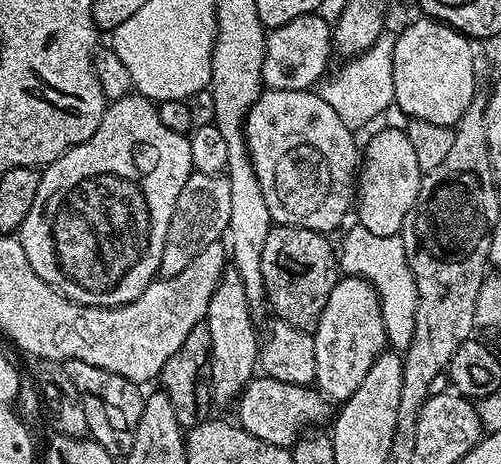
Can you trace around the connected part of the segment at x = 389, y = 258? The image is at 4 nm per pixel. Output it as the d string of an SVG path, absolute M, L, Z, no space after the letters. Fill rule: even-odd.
M358 223L352 225L345 235L343 247L338 250L338 268L342 274L362 277L374 286L379 296L388 344L394 350L403 351L414 338L415 311L418 307L418 288L407 263L406 248L399 235L383 238Z

